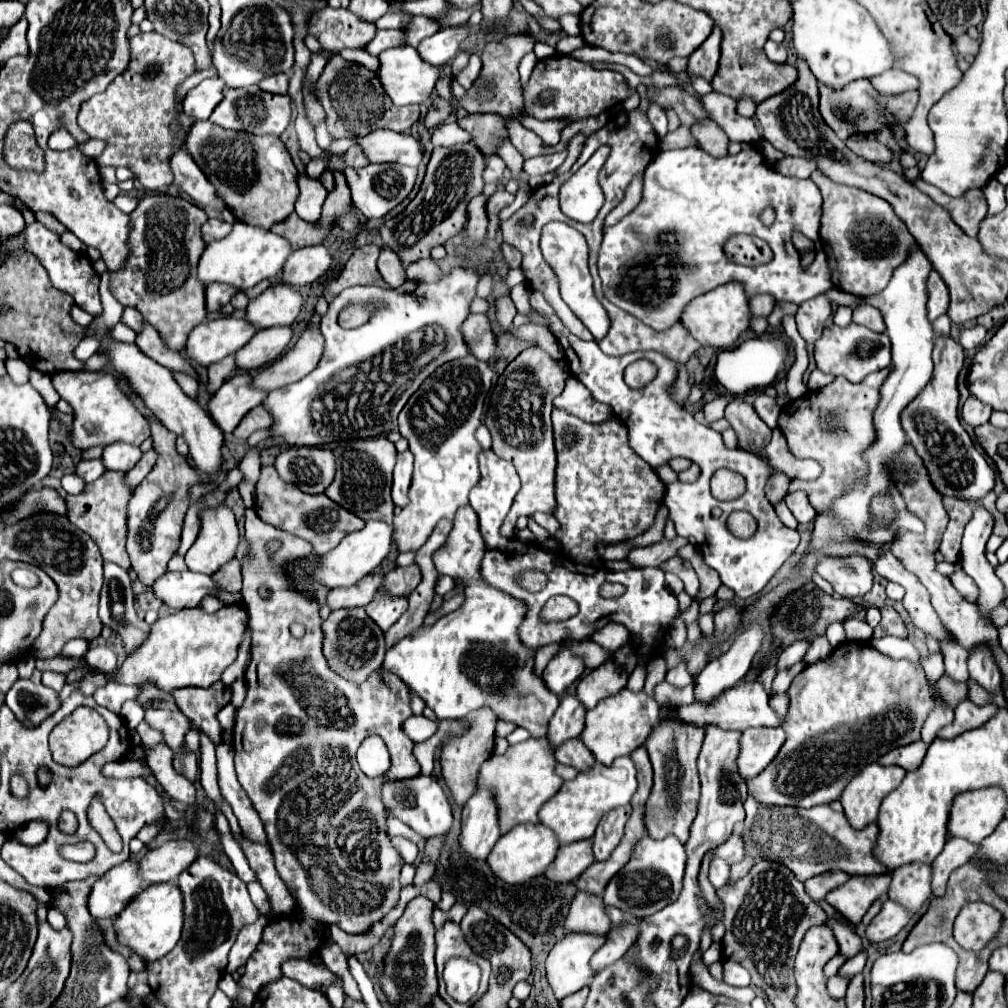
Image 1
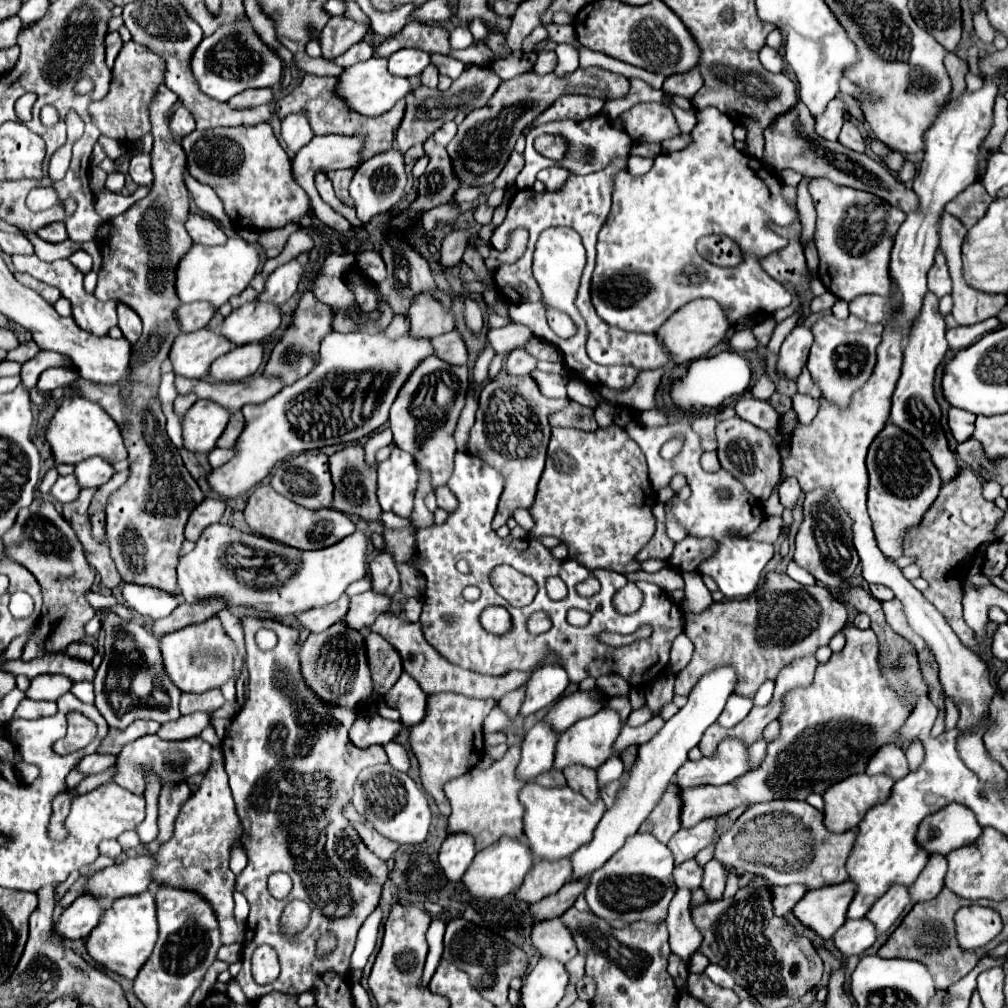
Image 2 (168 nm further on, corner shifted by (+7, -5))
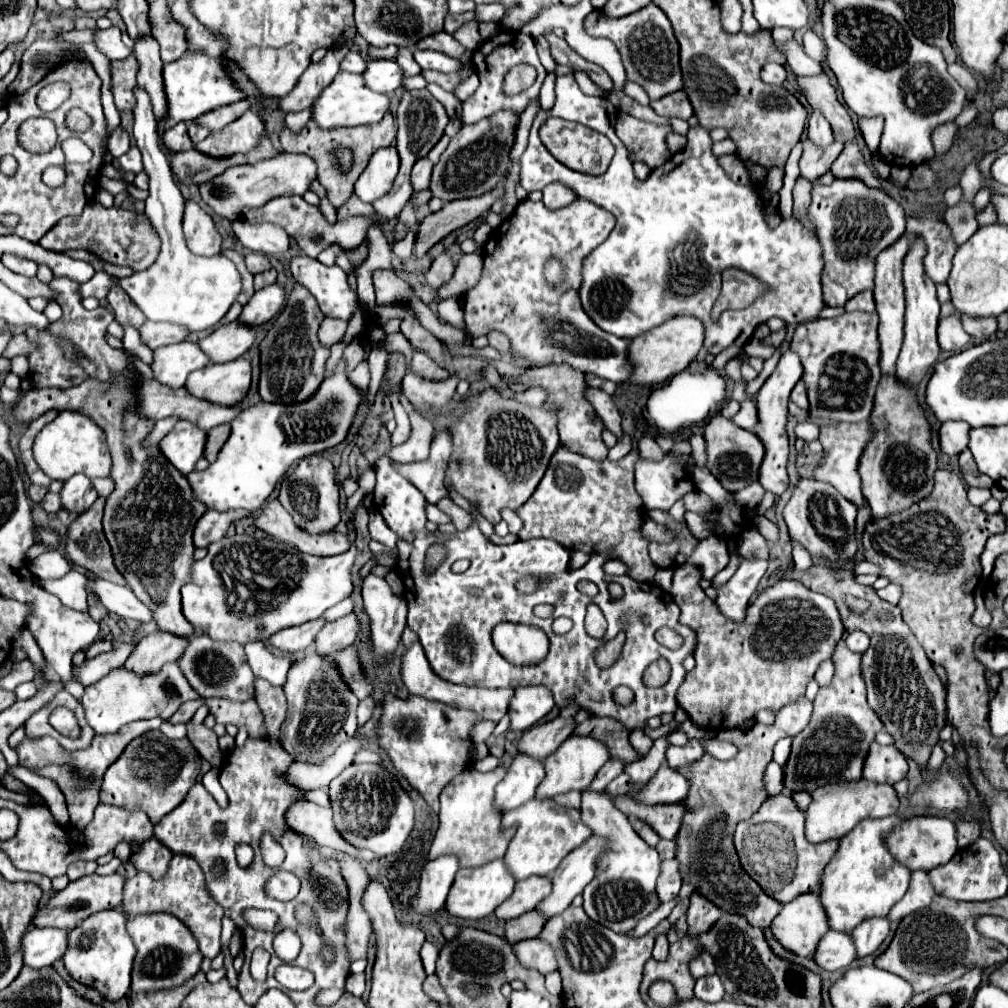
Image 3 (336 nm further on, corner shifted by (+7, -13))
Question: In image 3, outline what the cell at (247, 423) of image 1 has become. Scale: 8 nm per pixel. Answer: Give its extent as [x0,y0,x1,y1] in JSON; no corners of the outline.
[205,424,231,462]

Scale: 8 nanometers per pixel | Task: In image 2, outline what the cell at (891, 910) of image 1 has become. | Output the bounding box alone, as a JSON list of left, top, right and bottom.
[833,920,877,954]

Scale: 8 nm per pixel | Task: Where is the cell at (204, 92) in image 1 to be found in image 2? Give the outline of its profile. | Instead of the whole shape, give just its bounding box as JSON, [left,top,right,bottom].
[169,106,195,138]

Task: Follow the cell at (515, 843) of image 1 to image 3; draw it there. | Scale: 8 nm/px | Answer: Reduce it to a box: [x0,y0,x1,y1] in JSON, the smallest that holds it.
[445,860,515,920]

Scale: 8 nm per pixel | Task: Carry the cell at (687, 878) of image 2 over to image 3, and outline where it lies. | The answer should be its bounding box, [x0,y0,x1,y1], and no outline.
[657,860,681,902]

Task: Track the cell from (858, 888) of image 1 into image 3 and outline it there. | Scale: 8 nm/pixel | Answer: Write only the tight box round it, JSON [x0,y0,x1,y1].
[771,894,829,956]

